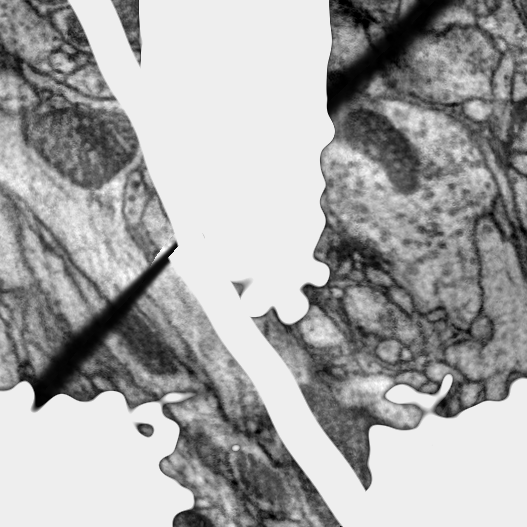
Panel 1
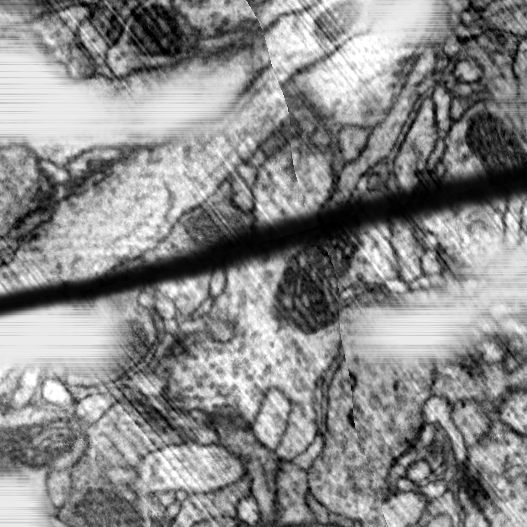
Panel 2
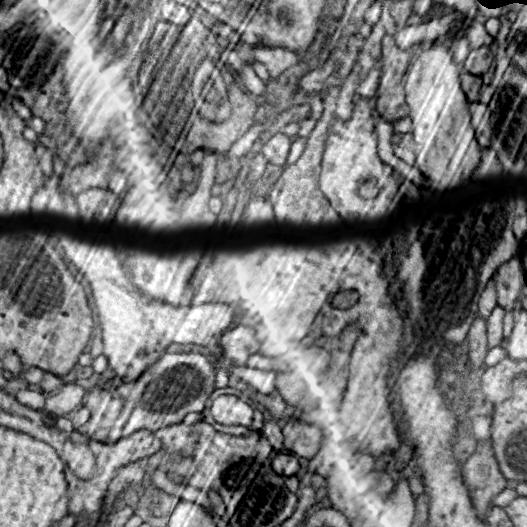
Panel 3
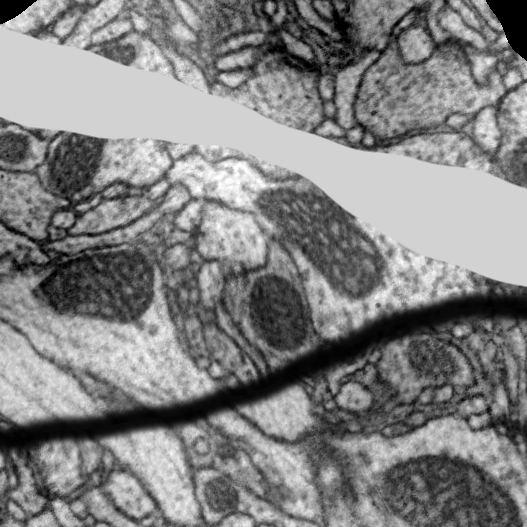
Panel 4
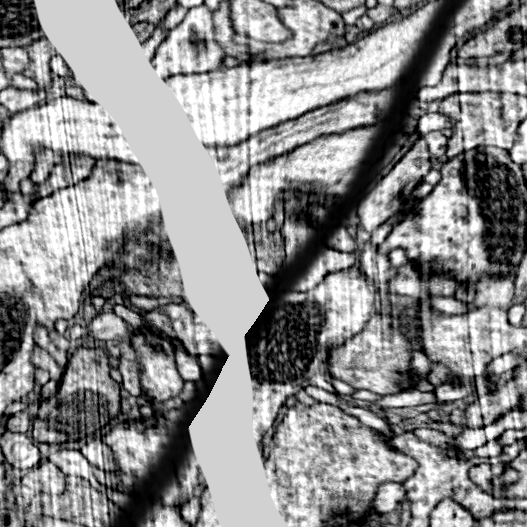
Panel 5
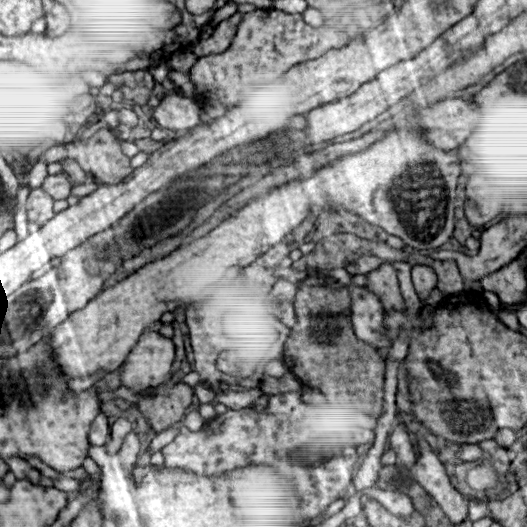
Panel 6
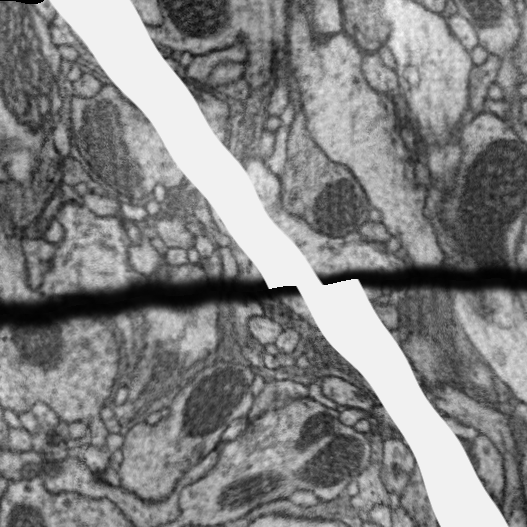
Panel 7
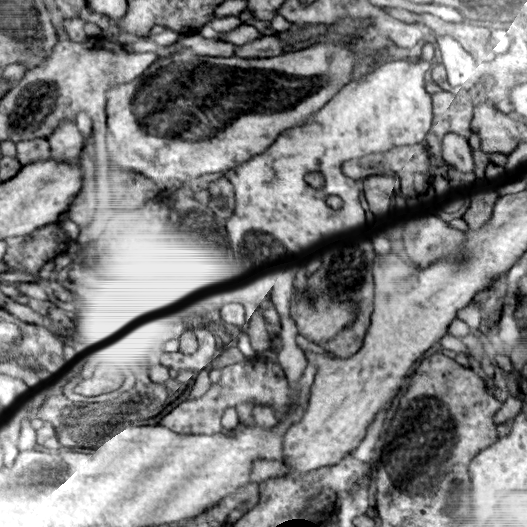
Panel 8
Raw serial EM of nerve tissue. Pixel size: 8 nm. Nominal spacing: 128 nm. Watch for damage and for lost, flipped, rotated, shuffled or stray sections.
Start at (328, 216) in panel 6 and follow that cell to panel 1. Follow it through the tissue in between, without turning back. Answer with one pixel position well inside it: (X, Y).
(134, 204)

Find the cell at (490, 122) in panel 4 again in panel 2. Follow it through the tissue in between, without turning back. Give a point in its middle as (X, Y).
(273, 421)

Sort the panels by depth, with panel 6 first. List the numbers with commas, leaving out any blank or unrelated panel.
6, 1, 4, 5, 2, 7, 3, 8

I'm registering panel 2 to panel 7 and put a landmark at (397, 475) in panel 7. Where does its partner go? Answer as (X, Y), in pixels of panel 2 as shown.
(497, 71)

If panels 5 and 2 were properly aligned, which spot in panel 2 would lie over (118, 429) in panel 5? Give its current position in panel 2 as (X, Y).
(150, 354)

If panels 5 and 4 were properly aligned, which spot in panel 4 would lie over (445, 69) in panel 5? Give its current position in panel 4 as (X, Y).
(2, 253)

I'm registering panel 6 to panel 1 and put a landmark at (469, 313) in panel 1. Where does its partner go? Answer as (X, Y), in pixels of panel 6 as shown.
(158, 491)

